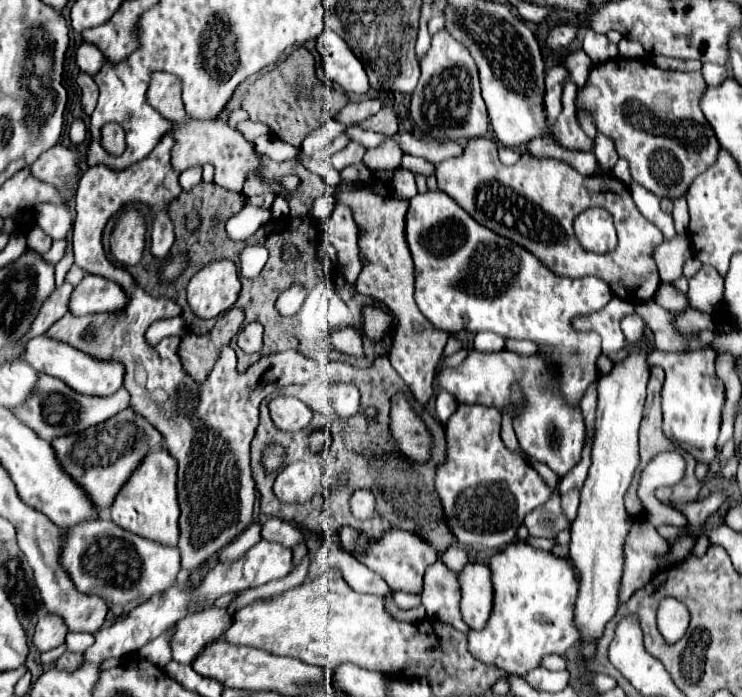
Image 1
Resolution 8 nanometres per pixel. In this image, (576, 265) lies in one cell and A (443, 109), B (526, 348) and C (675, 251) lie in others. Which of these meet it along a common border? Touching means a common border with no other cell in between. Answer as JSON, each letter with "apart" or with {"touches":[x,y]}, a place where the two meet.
{"A":{"touches":[474,138]},"B":"apart","C":{"touches":[655,261]}}

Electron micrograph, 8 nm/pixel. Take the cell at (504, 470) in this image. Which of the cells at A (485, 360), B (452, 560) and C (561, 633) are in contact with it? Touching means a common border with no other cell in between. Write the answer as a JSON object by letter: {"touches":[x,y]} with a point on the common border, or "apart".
{"A":{"touches":[483,406]},"B":{"touches":[464,543]},"C":{"touches":[504,546]}}

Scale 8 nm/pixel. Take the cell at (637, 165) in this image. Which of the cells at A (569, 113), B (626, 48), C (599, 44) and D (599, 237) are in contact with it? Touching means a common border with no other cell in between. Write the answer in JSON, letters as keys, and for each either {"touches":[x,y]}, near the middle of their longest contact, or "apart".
{"A":{"touches":[576,97]},"B":{"touches":[632,57]},"C":{"touches":[606,60]},"D":"apart"}

